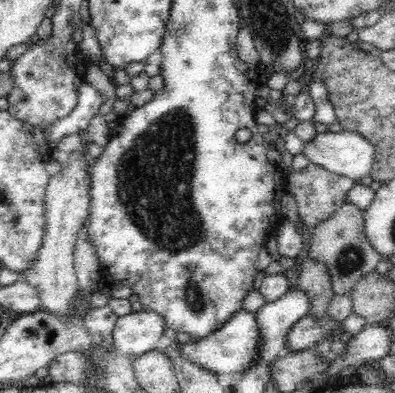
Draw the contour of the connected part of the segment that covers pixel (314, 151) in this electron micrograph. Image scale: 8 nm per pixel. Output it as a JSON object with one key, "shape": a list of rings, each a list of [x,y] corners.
{"shape":[[[326,131],[325,133],[318,133],[310,142],[303,145],[302,152],[312,164],[354,181],[368,175],[374,162],[374,147],[367,138],[364,138],[364,135],[357,132],[332,133]]]}

